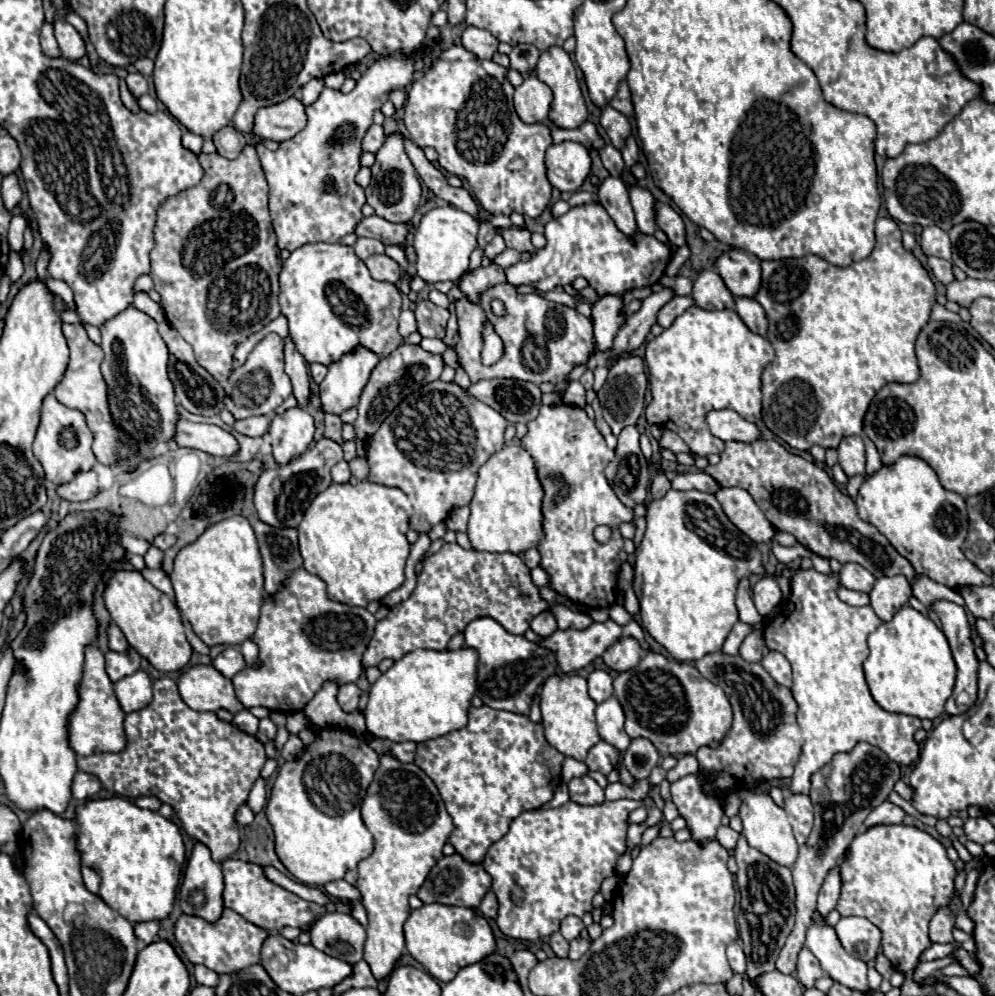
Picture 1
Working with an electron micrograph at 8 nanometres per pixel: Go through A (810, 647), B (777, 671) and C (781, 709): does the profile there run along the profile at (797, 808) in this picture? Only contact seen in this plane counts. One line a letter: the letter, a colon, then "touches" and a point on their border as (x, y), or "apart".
A: touches (797, 793)
B: apart
C: apart

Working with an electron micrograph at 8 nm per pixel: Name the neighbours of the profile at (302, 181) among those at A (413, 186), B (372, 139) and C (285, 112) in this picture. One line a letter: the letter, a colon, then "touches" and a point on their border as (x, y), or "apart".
A: touches (365, 195)
B: touches (363, 137)
C: touches (301, 129)

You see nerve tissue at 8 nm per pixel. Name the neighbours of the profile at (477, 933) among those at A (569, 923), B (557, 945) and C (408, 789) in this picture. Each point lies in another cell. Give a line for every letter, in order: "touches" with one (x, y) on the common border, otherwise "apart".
A: apart
B: apart
C: touches (403, 931)

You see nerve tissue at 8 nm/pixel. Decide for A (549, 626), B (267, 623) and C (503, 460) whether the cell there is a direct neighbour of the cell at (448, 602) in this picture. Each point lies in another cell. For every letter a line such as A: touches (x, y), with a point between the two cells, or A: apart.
A: touches (537, 614)
B: touches (367, 645)
C: touches (496, 552)

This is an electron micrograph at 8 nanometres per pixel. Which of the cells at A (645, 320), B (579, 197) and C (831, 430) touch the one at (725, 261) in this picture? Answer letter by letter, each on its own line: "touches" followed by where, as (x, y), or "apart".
A: apart
B: apart
C: touches (760, 278)

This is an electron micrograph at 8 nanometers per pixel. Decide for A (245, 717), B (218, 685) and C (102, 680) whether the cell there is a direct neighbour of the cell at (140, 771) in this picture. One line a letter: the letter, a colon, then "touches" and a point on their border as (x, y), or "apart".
A: touches (243, 730)
B: touches (187, 704)
C: touches (109, 751)

